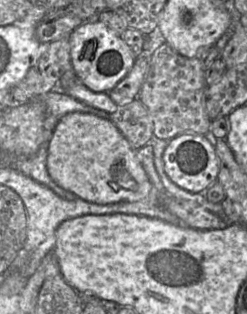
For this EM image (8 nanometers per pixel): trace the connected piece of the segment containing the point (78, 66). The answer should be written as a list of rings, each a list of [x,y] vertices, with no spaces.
[[[99,20],[78,26],[69,35],[69,41],[74,72],[94,92],[109,93],[129,73],[136,59],[122,37]]]

